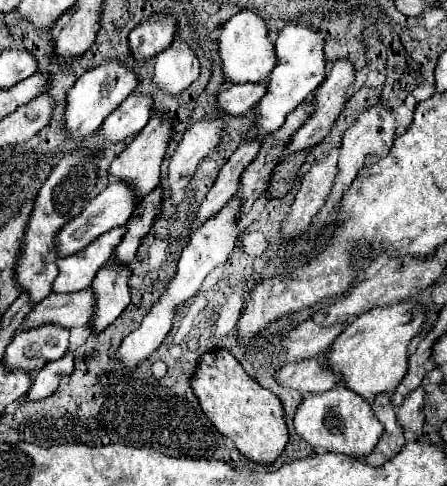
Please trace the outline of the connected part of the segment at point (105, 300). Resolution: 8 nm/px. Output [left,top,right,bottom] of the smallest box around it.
[90,264,130,332]

